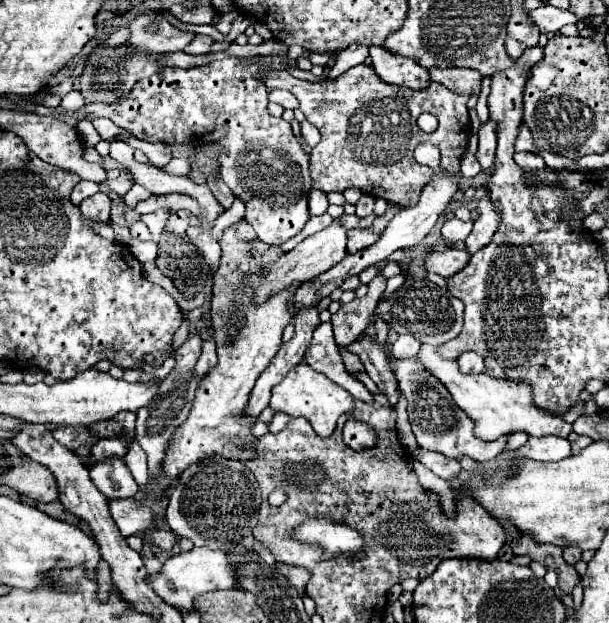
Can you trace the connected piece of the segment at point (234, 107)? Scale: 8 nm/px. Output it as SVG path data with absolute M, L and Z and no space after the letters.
M219 57L209 65L193 67L193 69L171 69L163 67L159 73L145 77L135 83L133 91L119 99L113 105L105 103L89 103L83 105L79 111L67 111L63 107L49 109L41 105L43 115L67 115L73 119L81 119L91 115L91 119L107 117L117 127L129 131L137 139L149 143L217 143L221 147L221 155L217 157L219 175L231 189L233 197L239 197L245 203L245 221L257 231L259 239L267 245L283 245L285 241L293 239L301 233L305 223L309 221L309 191L311 191L311 175L309 175L309 155L303 151L299 141L295 139L291 125L281 119L273 117L267 111L267 87L263 83L263 75L259 75L257 63L245 63L239 57Z

